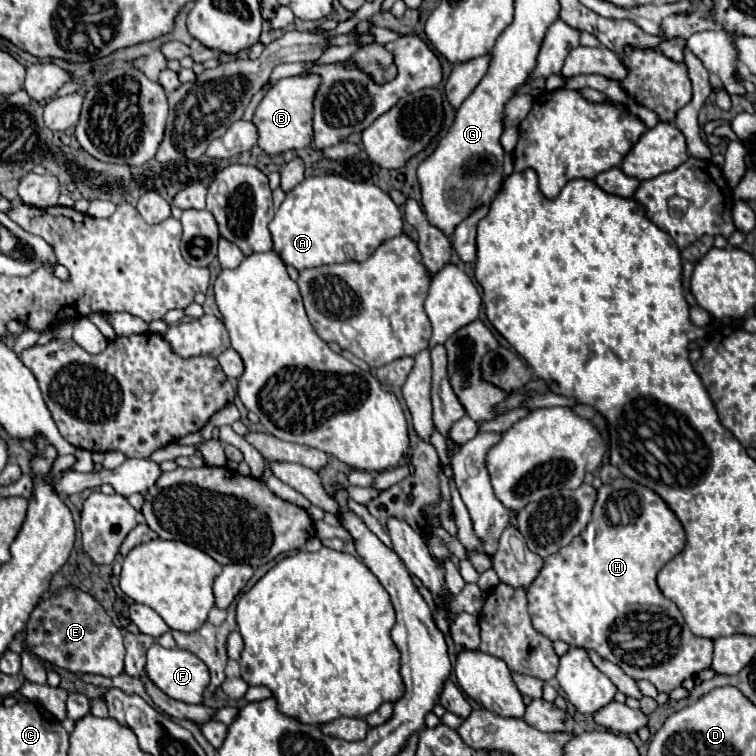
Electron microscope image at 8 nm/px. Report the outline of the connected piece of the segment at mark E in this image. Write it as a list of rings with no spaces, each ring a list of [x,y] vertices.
[[[64,587],[34,607],[26,625],[26,643],[40,659],[74,673],[116,677],[124,671],[124,643],[120,627],[112,623],[108,613],[92,595],[74,587]]]

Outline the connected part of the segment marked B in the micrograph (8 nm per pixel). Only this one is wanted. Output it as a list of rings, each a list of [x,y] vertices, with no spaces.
[[[316,73],[284,77],[268,91],[268,95],[262,99],[252,119],[258,127],[258,145],[266,153],[276,155],[276,153],[284,153],[290,149],[304,149],[312,143],[314,97],[320,87],[320,81],[322,81],[320,75]]]

